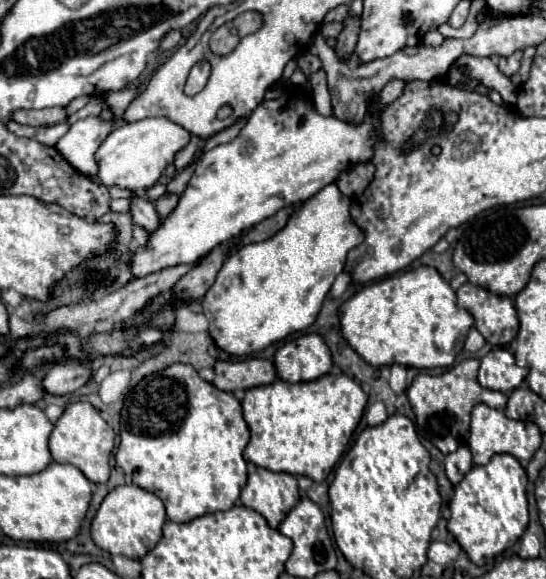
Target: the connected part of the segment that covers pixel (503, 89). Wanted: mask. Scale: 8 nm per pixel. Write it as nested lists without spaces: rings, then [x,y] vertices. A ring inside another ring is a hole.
[[[463,56],[455,64],[465,66],[465,72],[467,72],[469,78],[479,80],[481,84],[485,84],[491,90],[497,90],[501,94],[501,98],[505,100],[505,104],[515,106],[515,102],[517,102],[517,86],[505,74],[501,74],[499,68],[489,58]]]

